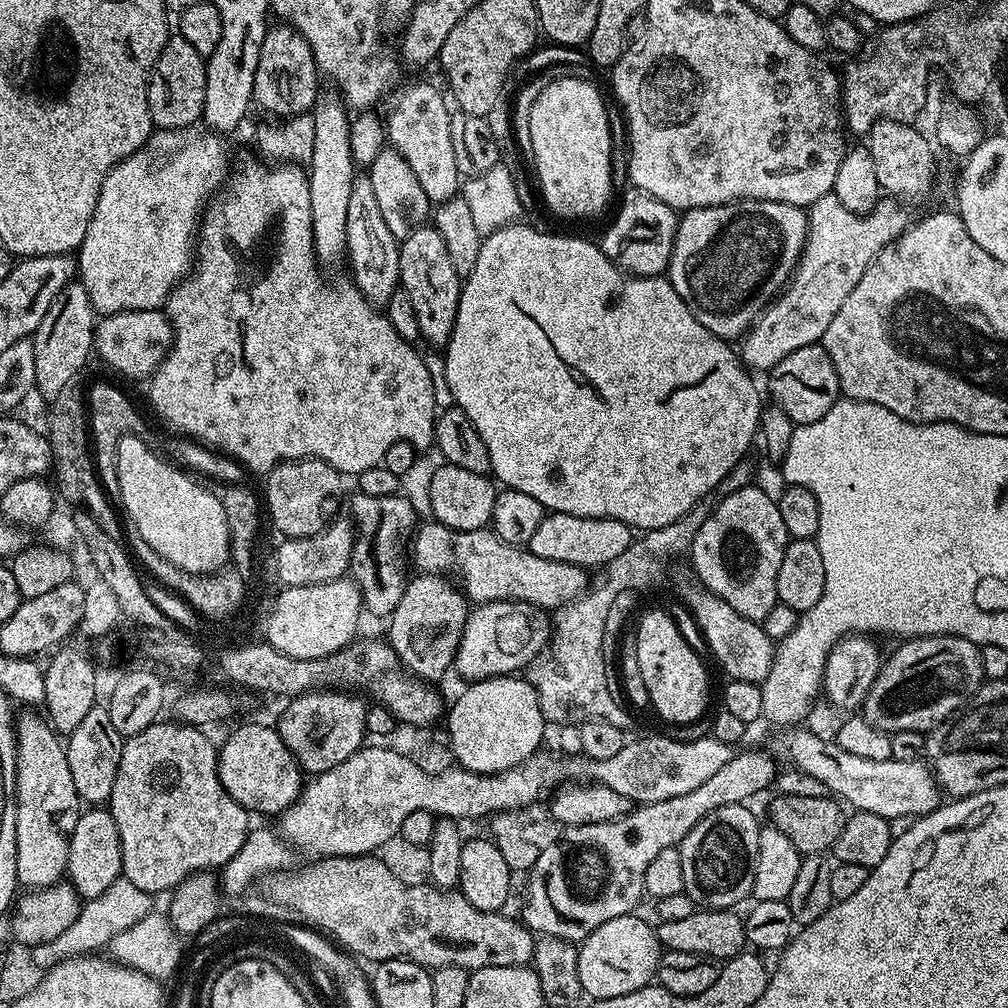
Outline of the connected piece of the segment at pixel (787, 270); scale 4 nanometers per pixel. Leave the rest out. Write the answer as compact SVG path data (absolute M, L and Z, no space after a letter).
M736 200L733 204L689 208L679 217L666 276L706 330L715 336L740 338L792 279L807 237L807 211L782 202Z

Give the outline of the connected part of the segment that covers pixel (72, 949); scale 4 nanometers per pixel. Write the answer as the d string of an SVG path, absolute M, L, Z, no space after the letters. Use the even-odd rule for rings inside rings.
M121 876L105 894L85 901L80 907L78 917L58 938L33 945L29 949L28 957L42 972L45 972L64 960L101 951L115 935L122 934L124 930L128 930L130 926L148 916L154 908L152 900L153 897L148 892L139 890L138 886Z

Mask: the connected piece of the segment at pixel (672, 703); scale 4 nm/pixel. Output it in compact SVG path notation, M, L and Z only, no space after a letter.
M656 608L653 612L648 612L640 620L640 625L634 628L636 634L636 649L638 650L638 670L642 670L642 682L646 682L646 694L648 695L648 703L651 711L656 711L662 719L668 724L692 724L704 711L708 708L708 668L703 664L701 653L695 652L690 645L687 644L685 638L679 633L678 626L675 624L675 619L671 616L668 610L664 608Z

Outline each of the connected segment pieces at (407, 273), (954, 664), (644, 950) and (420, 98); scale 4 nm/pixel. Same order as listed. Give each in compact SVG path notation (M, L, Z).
M425 226L414 230L407 238L399 241L400 245L400 288L414 305L414 315L418 318L420 340L433 344L437 350L447 345L454 330L454 318L458 314L458 302L462 278L446 254L446 242L434 226Z
M917 636L915 638L905 639L892 652L892 657L885 659L880 665L880 672L874 678L873 685L870 686L869 693L866 694L862 705L862 714L870 722L870 726L878 726L878 730L889 734L901 732L902 730L918 730L925 734L936 728L943 720L956 715L965 704L971 700L974 693L980 689L981 684L985 683L984 671L982 670L982 658L980 657L980 648L971 644L966 638L958 638L957 636Z
M629 914L610 918L610 922L602 922L602 926L579 941L578 978L585 997L592 996L593 1001L618 998L653 983L656 968L660 964L662 945L656 936L656 928L638 917Z
M408 84L392 100L392 109L386 115L386 140L418 177L426 198L433 205L441 204L457 195L462 188L462 177L454 160L450 140L452 112L449 101L432 84Z

